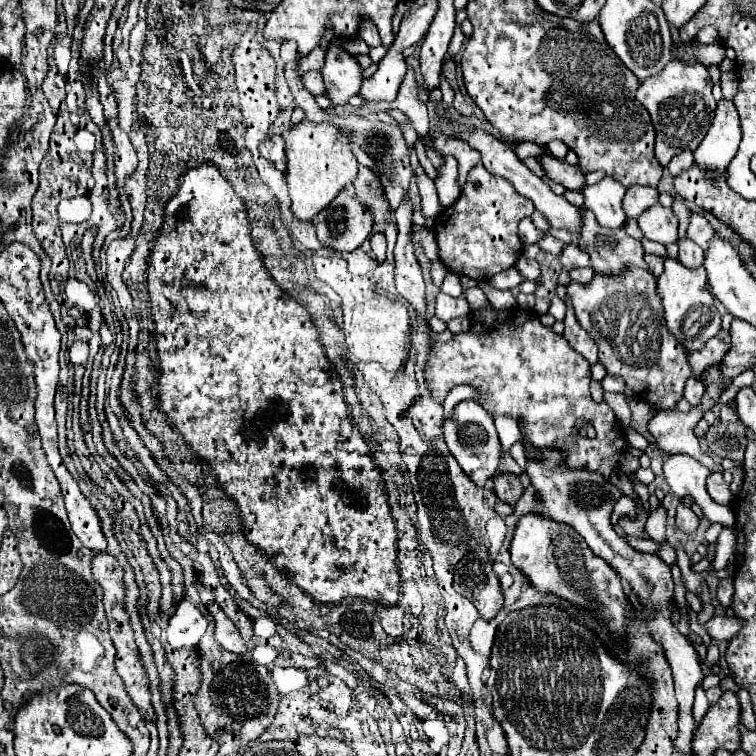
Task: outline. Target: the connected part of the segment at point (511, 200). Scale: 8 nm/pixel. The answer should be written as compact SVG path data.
M477 164L467 178L457 202L437 216L435 238L439 244L439 258L449 272L469 276L475 280L489 280L495 274L515 266L523 252L517 226L535 210L527 198L515 194L515 188L505 178L495 178L483 164Z

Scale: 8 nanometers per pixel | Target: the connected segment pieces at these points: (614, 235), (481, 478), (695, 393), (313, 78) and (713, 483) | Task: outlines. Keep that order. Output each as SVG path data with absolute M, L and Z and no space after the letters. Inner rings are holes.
M583 212L583 230L577 244L591 256L591 266L597 274L619 274L625 266L647 268L643 246L623 230L607 230L595 222L593 214Z
M465 400L455 406L451 420L443 422L443 432L447 448L451 450L463 472L475 482L475 486L485 486L485 482L493 478L501 454L501 442L497 438L493 418L477 402Z
M691 376L691 378L687 380L687 386L685 386L683 396L689 400L691 406L697 406L697 404L701 402L701 398L703 398L703 392L705 392L705 384L703 384L699 378Z
M309 70L303 74L303 84L313 96L325 96L327 88L323 86L323 76L321 70Z
M711 474L711 478L707 478L707 492L717 504L729 506L733 502L733 494L729 490L729 484L725 484L721 474Z

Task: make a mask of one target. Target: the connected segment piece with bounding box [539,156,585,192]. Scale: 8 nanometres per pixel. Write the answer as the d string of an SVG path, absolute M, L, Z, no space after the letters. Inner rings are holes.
M539 156L541 164L545 166L549 178L567 190L581 190L585 184L585 174L579 170L579 166L571 166L565 160L559 160L555 156Z

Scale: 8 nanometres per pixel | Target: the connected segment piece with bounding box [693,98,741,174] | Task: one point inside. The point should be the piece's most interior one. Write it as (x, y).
(719, 146)

